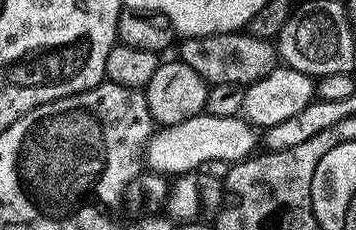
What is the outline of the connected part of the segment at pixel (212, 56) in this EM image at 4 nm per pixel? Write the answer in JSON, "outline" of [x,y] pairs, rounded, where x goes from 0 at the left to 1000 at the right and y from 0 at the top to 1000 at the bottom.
{"outline":[[[697,143],[652,152],[584,152],[556,170],[520,170],[511,183],[506,270],[537,283],[559,335],[596,370],[671,370],[697,378],[702,361],[750,335],[784,283],[775,200],[758,174],[705,161]]]}

